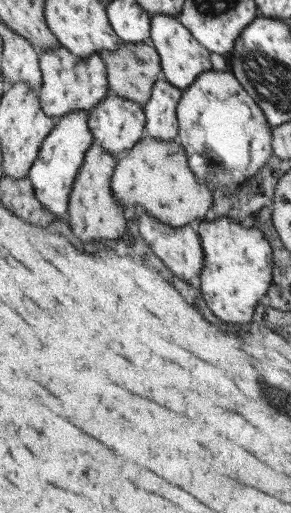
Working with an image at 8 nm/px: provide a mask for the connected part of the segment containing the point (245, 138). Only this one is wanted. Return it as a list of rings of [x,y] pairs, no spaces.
[[[210,69],[196,77],[188,88],[182,91],[177,106],[178,132],[176,140],[184,146],[188,155],[188,166],[199,184],[210,187],[211,192],[218,187],[233,192],[246,179],[255,175],[272,156],[272,126],[258,103],[244,90],[238,79],[228,71]]]

